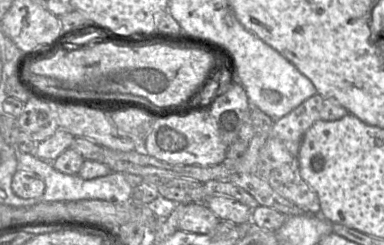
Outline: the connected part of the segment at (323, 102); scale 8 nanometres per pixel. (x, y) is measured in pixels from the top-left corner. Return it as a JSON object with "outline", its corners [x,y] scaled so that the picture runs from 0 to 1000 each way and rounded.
{"outline":[[[831,384],[794,408],[747,469],[714,498],[706,539],[674,620],[667,714],[732,800],[755,816],[799,873],[833,873],[833,829],[823,784],[786,731],[779,698],[779,608],[797,535],[823,494],[883,490],[909,457],[870,408]]]}

